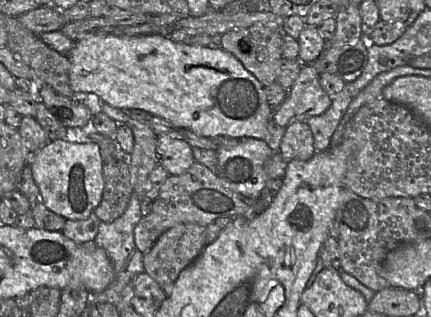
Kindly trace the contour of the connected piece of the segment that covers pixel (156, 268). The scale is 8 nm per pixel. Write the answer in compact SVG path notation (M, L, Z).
M195 223L175 225L164 232L144 254L145 273L155 280L168 296L179 274L200 255L206 245L206 227Z

